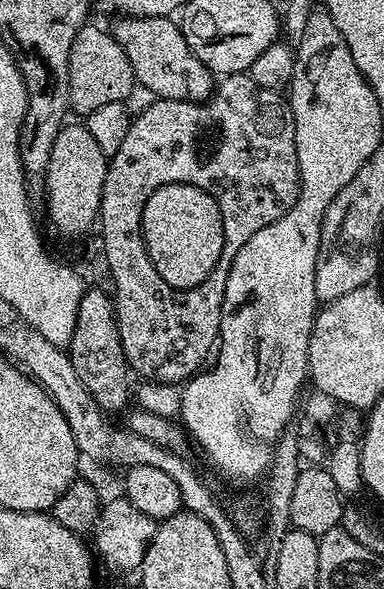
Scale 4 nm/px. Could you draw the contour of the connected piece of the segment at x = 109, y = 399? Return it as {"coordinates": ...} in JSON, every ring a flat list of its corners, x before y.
{"coordinates":[[92,286,85,290,82,301,78,305,74,333,66,350,74,365,74,373,78,373,82,385,90,389,90,397,94,397,101,411,112,416,118,414,120,410,123,412,129,406,127,403,130,368,128,358,124,356,116,324,116,305,109,292,107,295,102,288]]}

